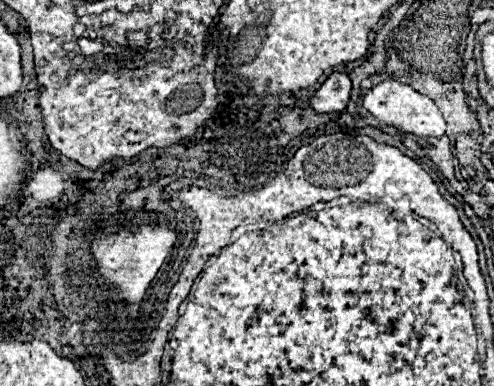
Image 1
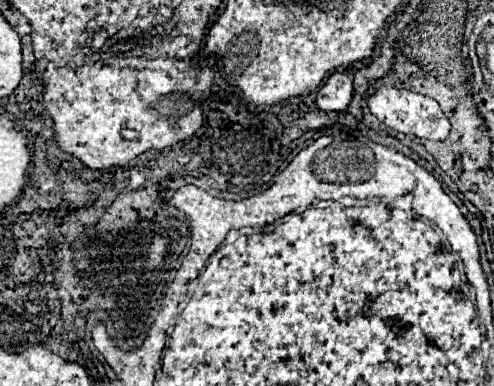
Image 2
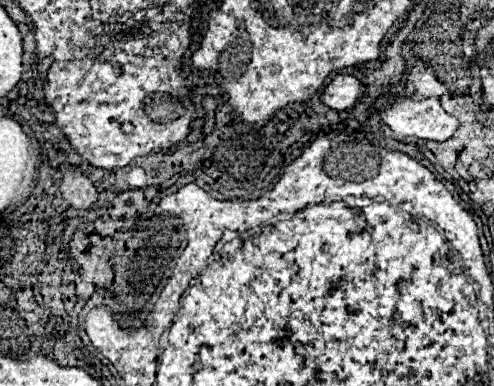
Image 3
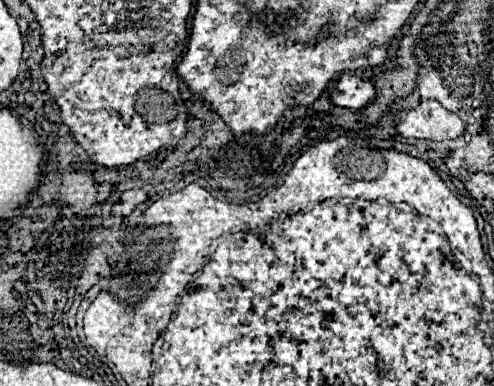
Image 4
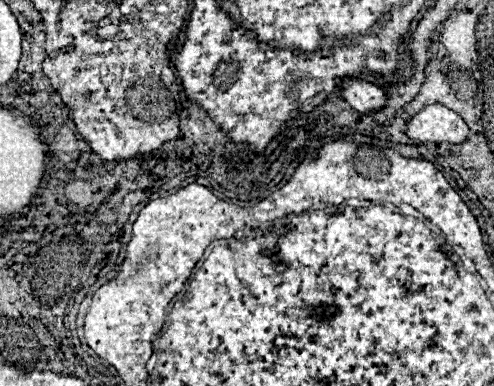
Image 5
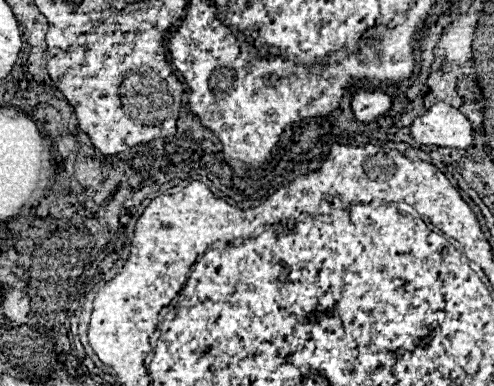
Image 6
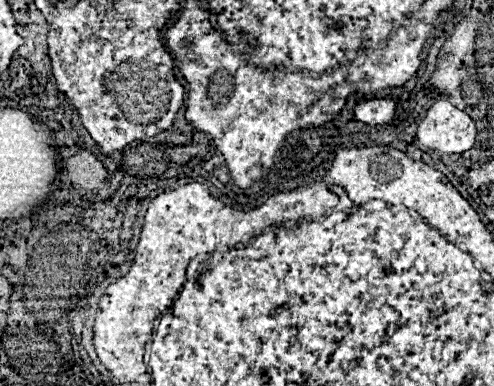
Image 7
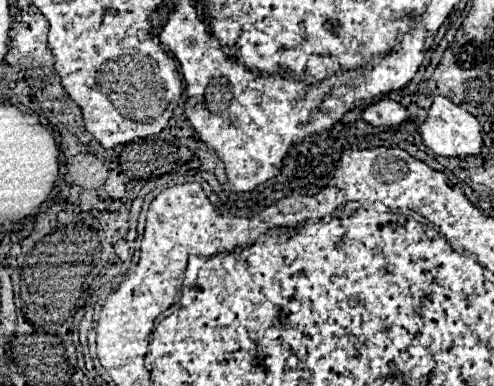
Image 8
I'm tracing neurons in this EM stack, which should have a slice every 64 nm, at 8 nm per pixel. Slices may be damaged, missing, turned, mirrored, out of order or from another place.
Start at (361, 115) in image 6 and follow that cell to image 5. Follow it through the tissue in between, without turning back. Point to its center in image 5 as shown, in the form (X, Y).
(364, 98)

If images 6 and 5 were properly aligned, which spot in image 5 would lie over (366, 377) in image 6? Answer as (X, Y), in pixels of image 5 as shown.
(366, 377)

